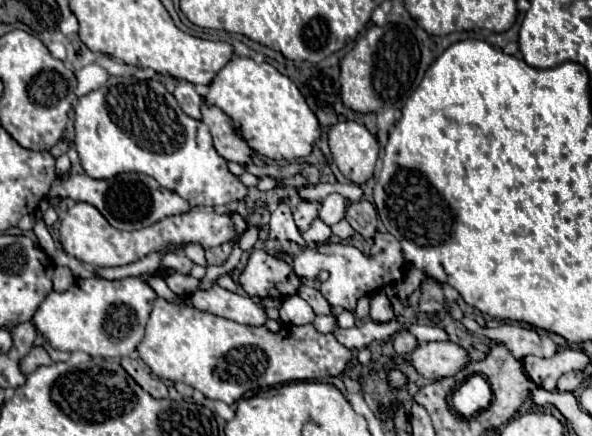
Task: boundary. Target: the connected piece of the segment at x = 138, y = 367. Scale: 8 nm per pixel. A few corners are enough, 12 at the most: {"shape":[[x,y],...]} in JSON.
{"shape":[[123,358],[127,374],[153,398],[167,398],[167,386],[141,360]]}

